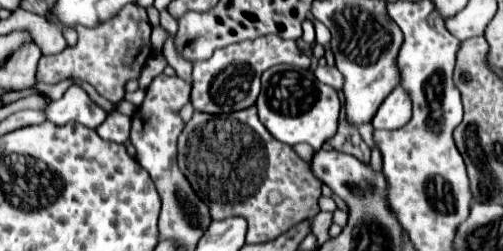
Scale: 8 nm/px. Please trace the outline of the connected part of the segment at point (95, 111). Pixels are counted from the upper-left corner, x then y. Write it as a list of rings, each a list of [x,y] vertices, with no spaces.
[[[71,85],[59,101],[49,101],[43,111],[47,121],[55,125],[67,125],[69,121],[75,121],[91,129],[97,129],[107,117],[107,113],[95,105],[79,85]]]

